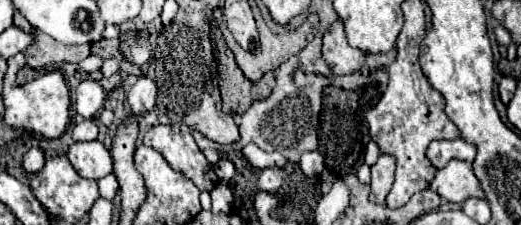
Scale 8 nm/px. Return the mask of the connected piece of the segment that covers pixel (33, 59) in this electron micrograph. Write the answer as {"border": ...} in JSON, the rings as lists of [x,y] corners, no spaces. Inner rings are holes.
{"border":[[[37,32],[35,44],[31,44],[25,50],[27,64],[35,70],[45,70],[45,68],[57,68],[63,62],[81,62],[91,54],[89,44],[57,44],[51,36],[45,36],[43,32]]]}

